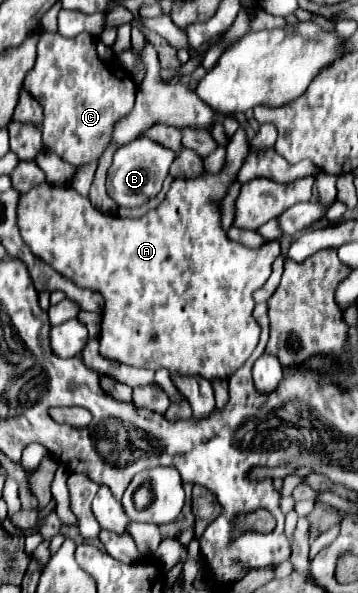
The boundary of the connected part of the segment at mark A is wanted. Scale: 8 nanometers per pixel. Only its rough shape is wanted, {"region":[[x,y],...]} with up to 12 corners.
{"region":[[224,171],[138,219],[20,195],[38,259],[104,297],[100,355],[228,379],[278,241],[228,239]]}

